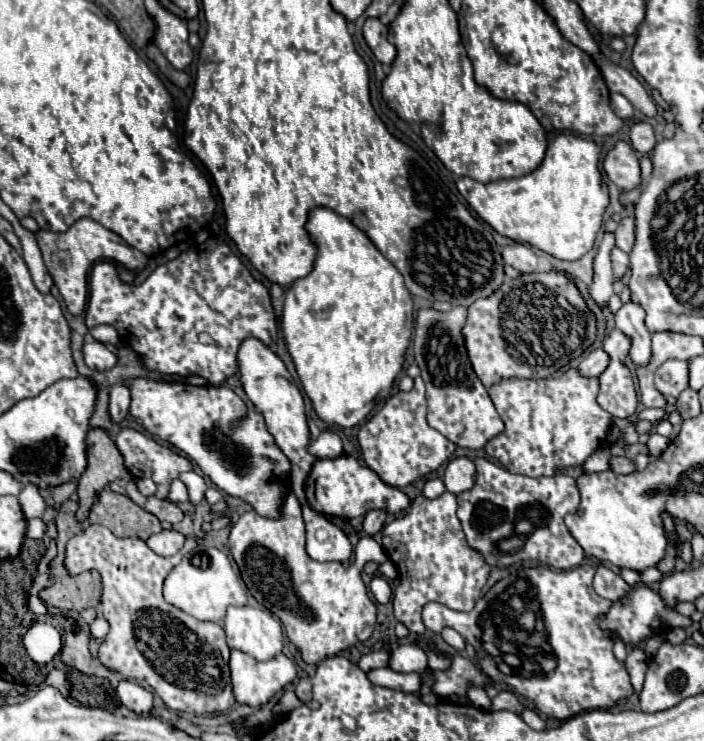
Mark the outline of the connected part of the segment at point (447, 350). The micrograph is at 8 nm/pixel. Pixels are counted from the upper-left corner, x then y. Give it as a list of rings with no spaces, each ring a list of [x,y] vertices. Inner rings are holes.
[[[432,308],[420,310],[418,318],[416,318],[416,330],[414,330],[414,358],[420,366],[420,376],[426,382],[426,398],[428,398],[428,424],[438,430],[440,434],[444,434],[450,442],[454,442],[456,446],[460,444],[462,448],[470,448],[470,450],[480,450],[484,448],[492,438],[496,438],[498,434],[504,432],[504,422],[500,420],[488,390],[482,386],[482,382],[478,380],[478,376],[474,376],[474,370],[470,368],[468,356],[466,356],[466,348],[464,348],[464,340],[462,340],[462,324],[466,320],[466,308],[452,308],[450,312],[436,312]]]

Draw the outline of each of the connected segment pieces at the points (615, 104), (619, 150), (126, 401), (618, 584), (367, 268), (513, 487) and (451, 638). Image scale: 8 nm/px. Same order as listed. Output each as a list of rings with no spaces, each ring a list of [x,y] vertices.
[[[618,92],[610,94],[610,108],[612,108],[612,110],[614,110],[614,114],[616,114],[616,116],[620,116],[622,120],[632,118],[632,114],[634,114],[632,104],[630,104],[622,94],[618,94]]]
[[[618,142],[604,160],[604,170],[608,178],[620,188],[620,190],[634,190],[640,186],[640,166],[638,158],[634,156],[634,150],[626,142]]]
[[[116,384],[110,392],[110,418],[112,422],[122,422],[130,410],[130,390],[126,384]]]
[[[598,566],[596,574],[594,574],[594,590],[602,598],[608,598],[608,600],[616,602],[616,600],[620,600],[622,596],[626,596],[630,592],[630,586],[622,580],[620,574],[612,572],[606,566]]]
[[[314,208],[308,216],[306,230],[316,242],[318,254],[314,270],[286,290],[282,334],[318,418],[328,424],[338,424],[340,428],[354,428],[372,412],[376,398],[380,400],[380,396],[390,394],[396,376],[402,372],[414,328],[412,294],[406,290],[404,278],[396,266],[344,216],[338,216],[328,208]]]
[[[474,458],[474,464],[478,480],[474,488],[458,494],[458,520],[468,546],[476,550],[490,568],[508,568],[524,560],[540,562],[556,570],[582,564],[584,550],[564,524],[564,516],[574,514],[580,504],[574,478],[566,474],[540,478],[520,476],[486,458]]]
[[[445,628],[441,633],[442,638],[447,644],[450,644],[452,648],[456,648],[456,650],[464,650],[464,640],[462,640],[462,636],[456,632],[456,630],[452,628]]]

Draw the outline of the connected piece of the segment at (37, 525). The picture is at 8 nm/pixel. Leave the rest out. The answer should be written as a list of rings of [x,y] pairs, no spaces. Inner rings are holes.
[[[34,518],[34,520],[26,522],[26,536],[28,538],[42,538],[44,532],[46,532],[46,526],[40,518]]]

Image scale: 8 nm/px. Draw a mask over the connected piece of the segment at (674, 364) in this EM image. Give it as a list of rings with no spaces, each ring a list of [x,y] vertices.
[[[666,360],[654,374],[654,384],[658,392],[666,398],[678,398],[680,392],[688,386],[688,362]]]

